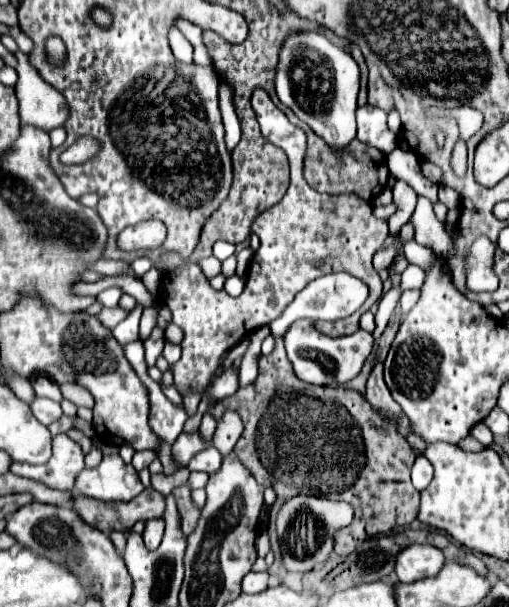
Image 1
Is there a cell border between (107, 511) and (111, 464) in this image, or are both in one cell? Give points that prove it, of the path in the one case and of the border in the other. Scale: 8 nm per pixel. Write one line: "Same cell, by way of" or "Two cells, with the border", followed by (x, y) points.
Two cells, with the border (76, 495), (83, 495), (98, 501), (127, 503), (141, 494), (145, 488)

